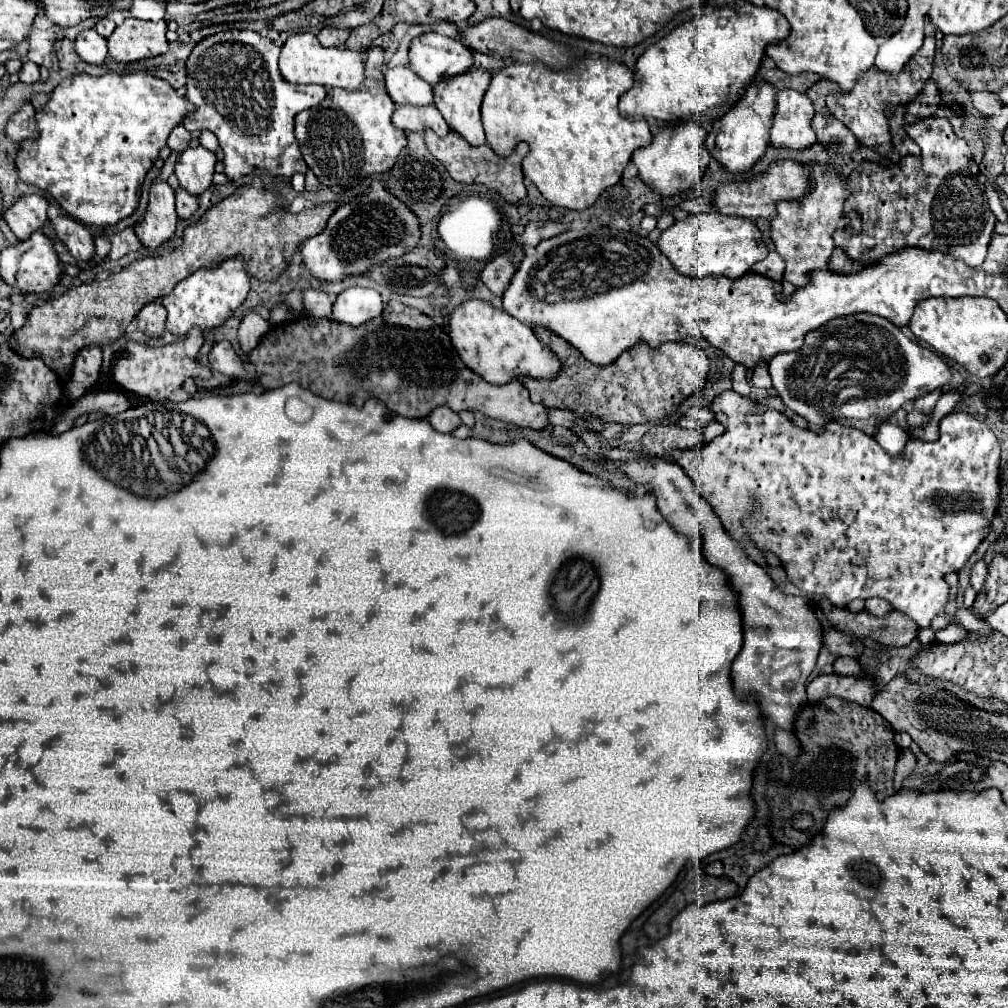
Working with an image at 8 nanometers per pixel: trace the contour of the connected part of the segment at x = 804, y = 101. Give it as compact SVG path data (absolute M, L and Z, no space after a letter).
M781 89L777 95L777 111L771 127L771 143L775 147L805 149L817 143L811 119L815 109L805 93Z

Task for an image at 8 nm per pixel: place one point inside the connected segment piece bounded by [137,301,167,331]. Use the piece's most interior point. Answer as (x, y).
(151, 310)

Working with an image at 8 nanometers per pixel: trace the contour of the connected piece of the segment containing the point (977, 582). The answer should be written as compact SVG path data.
M977 561L975 563L975 567L973 567L973 571L971 571L971 585L973 585L973 589L979 593L981 589L983 589L983 583L985 583L985 573L983 573L983 565L985 563L981 563L981 561Z

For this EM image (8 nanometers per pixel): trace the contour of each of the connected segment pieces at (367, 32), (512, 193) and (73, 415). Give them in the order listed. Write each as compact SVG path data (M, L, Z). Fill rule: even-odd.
M369 23L369 25L363 25L363 27L355 27L353 31L351 31L351 35L349 35L349 39L347 39L347 47L349 49L357 49L357 51L361 51L361 49L367 49L369 45L371 45L371 41L375 39L375 37L379 37L381 35L381 31L379 31L379 27L375 25L375 23Z
M425 131L425 143L427 143L429 151L433 153L433 157L445 165L445 169L449 171L449 175L455 181L459 181L459 183L483 183L483 185L495 189L497 193L501 193L503 199L509 203L517 203L519 199L523 199L527 195L527 189L523 185L523 173L521 173L521 159L529 151L527 143L523 143L523 141L517 143L513 153L507 157L497 155L487 143L479 145L479 147L471 147L455 131L449 131L445 137L435 135L435 131Z
M99 391L99 393L87 393L81 399L77 399L63 415L57 417L53 425L53 433L69 431L77 417L89 415L89 413L105 413L105 415L117 415L125 409L129 409L133 403L125 393L119 391Z

